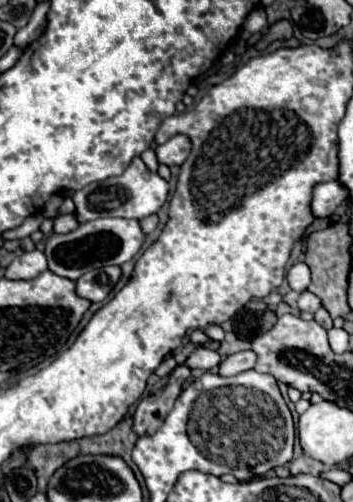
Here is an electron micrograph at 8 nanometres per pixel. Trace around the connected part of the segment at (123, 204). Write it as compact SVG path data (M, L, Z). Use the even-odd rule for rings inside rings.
M135 157L123 175L109 177L105 181L95 181L79 189L73 195L73 203L75 203L79 223L85 223L97 217L141 219L145 215L157 213L159 207L167 201L167 195L169 195L169 183L163 177L159 177L159 173L149 171L145 163L139 157Z

